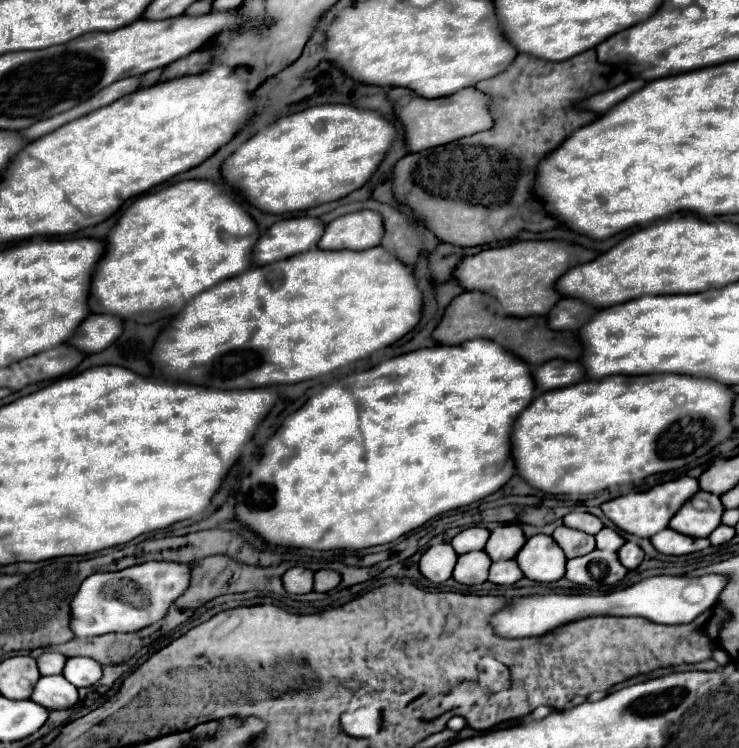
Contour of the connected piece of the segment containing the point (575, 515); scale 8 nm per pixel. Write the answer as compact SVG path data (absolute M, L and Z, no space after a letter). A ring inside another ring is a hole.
M572 512L572 514L566 514L564 516L564 524L568 528L574 528L574 530L582 530L582 532L588 532L588 534L598 534L604 526L602 522L592 516L592 514L584 514L584 512Z

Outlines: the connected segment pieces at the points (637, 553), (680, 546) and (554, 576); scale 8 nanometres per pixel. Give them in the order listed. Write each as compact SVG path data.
M626 542L620 550L618 550L618 556L620 556L620 562L628 568L628 570L634 570L638 568L638 564L644 560L644 552L638 544L634 542Z
M664 528L662 532L654 534L652 544L658 552L662 554L674 554L674 556L682 556L682 554L692 554L698 550L704 550L710 546L708 538L692 538L692 536L684 536L680 532L674 532L672 528Z
M536 534L526 540L524 548L516 554L522 574L534 582L556 582L564 576L566 556L552 536Z

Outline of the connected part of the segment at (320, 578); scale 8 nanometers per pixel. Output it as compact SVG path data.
M318 570L314 574L314 592L330 592L340 584L340 574L334 570Z

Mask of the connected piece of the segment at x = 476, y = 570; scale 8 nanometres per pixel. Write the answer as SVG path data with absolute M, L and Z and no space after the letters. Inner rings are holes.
M484 550L466 552L464 556L458 556L458 562L456 562L454 572L452 572L452 578L456 582L460 582L460 584L466 584L466 586L482 584L488 578L490 564L492 564L492 560Z

